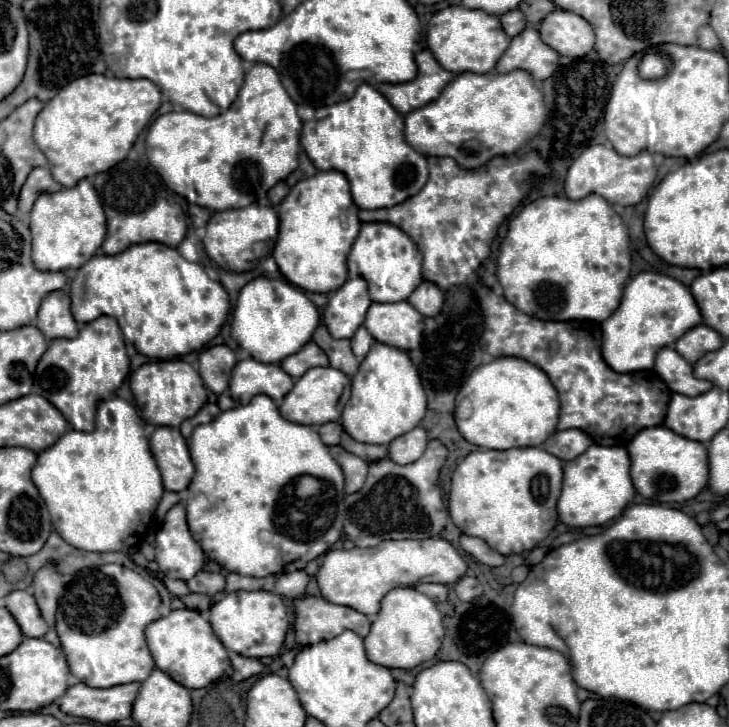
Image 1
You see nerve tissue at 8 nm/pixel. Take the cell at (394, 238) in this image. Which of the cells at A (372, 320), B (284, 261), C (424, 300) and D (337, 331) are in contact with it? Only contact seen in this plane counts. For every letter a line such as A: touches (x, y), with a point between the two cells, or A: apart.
A: touches (389, 302)
B: touches (346, 264)
C: touches (414, 289)
D: touches (366, 285)

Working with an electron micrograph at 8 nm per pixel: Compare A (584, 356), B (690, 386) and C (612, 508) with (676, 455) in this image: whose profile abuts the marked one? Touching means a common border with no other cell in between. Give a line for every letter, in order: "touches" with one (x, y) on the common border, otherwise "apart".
A: touches (641, 430)
B: apart
C: touches (629, 469)

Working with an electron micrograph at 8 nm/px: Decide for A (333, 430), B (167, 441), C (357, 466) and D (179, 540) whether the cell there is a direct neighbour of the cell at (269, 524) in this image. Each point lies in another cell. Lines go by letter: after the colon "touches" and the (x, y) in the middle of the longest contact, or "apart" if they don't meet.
A: touches (321, 438)
B: touches (193, 465)
C: touches (339, 467)
D: touches (190, 531)

